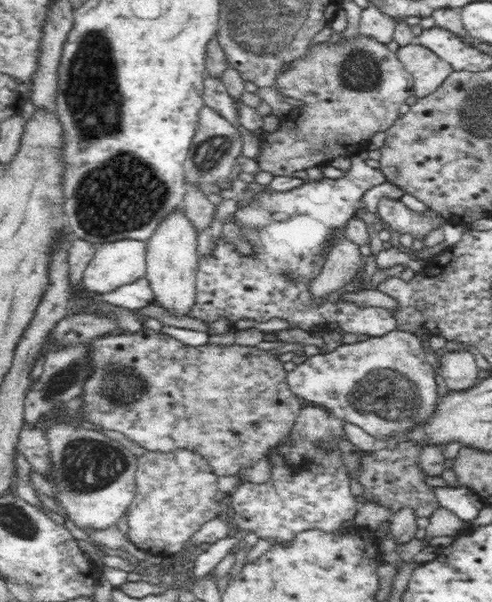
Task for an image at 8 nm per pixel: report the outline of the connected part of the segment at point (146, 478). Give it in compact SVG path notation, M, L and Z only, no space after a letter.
M189 448L174 449L173 451L167 453L146 450L144 454L137 460L135 480L137 484L136 495L133 498L131 505L127 509L128 510L127 524L129 526L130 534L129 538L133 544L135 544L138 548L142 548L142 550L148 552L150 556L155 560L157 560L158 557L160 556L171 556L174 553L183 550L183 548L185 548L189 544L191 536L195 532L198 532L198 530L200 530L202 524L208 522L208 520L216 518L219 514L220 506L218 505L218 500L216 500L216 496L218 496L219 477L215 474L213 466L209 462L208 457L204 457L204 455L200 453L200 451Z

